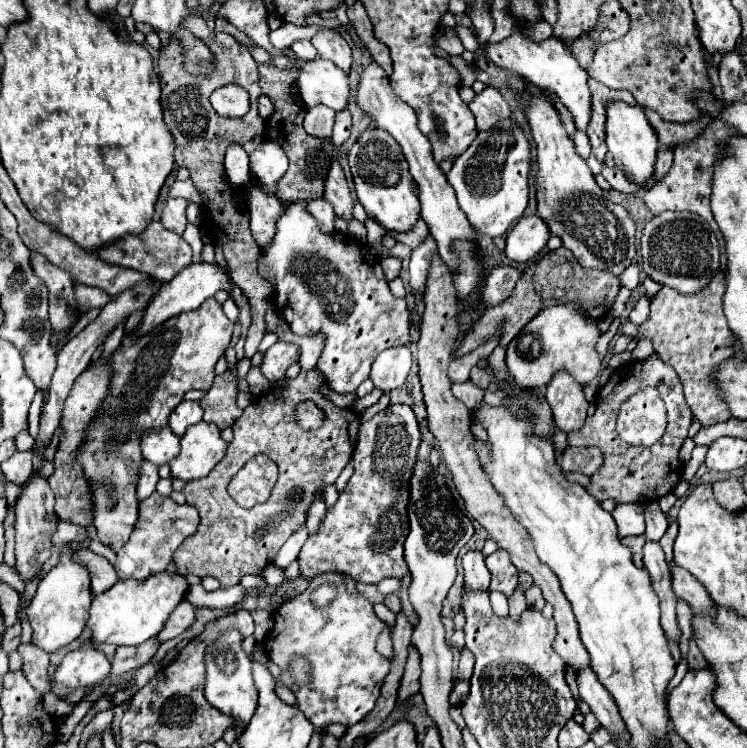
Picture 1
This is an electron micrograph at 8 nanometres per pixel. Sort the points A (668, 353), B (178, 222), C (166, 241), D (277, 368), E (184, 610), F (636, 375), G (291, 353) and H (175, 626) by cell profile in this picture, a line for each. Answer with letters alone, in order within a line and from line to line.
A
B
C
D G
E H
F

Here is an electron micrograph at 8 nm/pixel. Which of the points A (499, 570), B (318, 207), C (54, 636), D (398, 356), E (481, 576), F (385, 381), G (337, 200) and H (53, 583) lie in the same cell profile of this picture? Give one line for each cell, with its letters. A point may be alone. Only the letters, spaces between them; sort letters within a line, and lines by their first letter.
A
B
C H
D F
E
G

